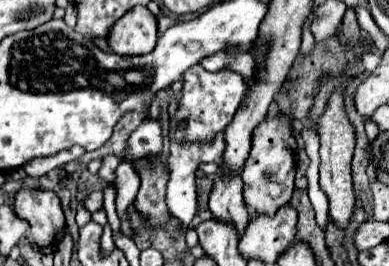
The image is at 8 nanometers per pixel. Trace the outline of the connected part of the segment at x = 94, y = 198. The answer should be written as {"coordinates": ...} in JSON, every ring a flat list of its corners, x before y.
{"coordinates":[[102,191,91,192,84,200,84,207,90,211,90,213,94,213,102,208,103,199]]}

